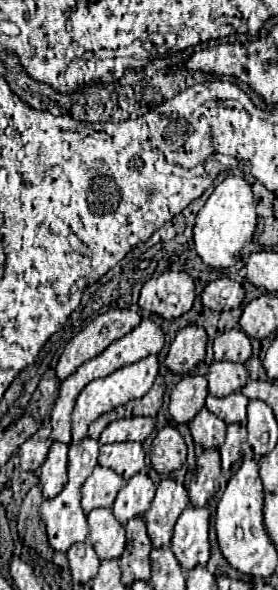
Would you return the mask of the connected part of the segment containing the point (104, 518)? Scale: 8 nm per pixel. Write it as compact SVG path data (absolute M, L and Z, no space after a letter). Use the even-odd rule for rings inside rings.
M93 509L89 515L89 535L87 541L95 549L97 557L119 559L125 549L125 529L113 517L111 509Z

